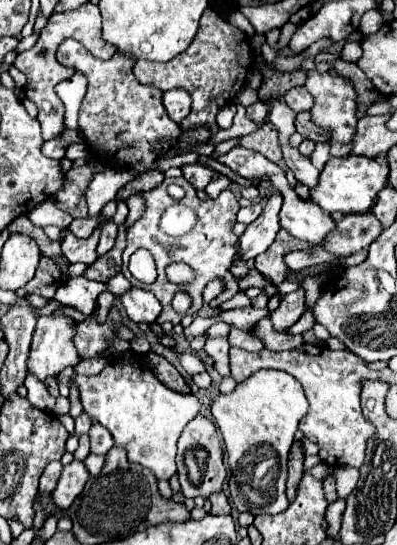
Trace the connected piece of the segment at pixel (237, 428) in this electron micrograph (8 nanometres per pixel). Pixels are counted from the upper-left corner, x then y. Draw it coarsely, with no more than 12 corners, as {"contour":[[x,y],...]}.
{"contour":[[259,370],[211,410],[229,498],[287,510],[287,454],[307,412],[299,382]]}

